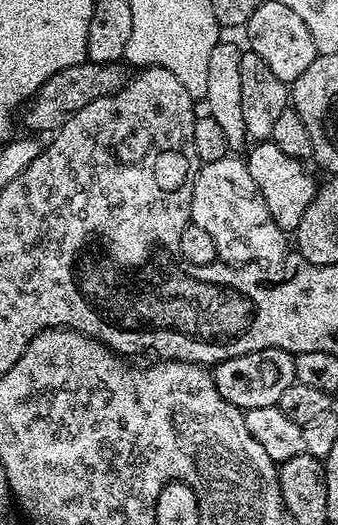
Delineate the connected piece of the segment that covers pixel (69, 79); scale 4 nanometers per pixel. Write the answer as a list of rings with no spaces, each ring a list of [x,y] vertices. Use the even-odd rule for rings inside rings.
[[[124,63],[115,64],[76,64],[67,66],[67,70],[59,70],[36,92],[32,98],[24,105],[23,116],[25,112],[25,124],[30,128],[30,133],[41,134],[37,132],[46,132],[52,134],[58,128],[62,128],[87,102],[95,102],[95,98],[107,98],[107,94],[115,94],[123,90],[123,86],[128,84],[131,79],[131,72]]]

